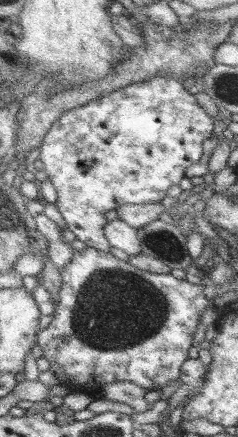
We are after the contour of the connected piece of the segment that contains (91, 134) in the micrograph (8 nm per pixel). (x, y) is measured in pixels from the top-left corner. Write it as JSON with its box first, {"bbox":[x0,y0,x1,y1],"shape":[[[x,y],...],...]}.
{"bbox":[37,76,215,252],"shape":[[[155,76],[149,81],[142,81],[137,85],[126,85],[123,89],[118,89],[109,95],[94,99],[77,109],[72,109],[67,113],[59,116],[59,119],[53,123],[52,127],[45,134],[42,139],[40,147],[37,149],[39,152],[38,159],[43,162],[43,170],[49,181],[53,183],[57,192],[57,200],[55,205],[61,212],[67,227],[75,234],[76,239],[83,242],[87,248],[97,249],[97,252],[109,252],[110,244],[107,242],[104,233],[104,225],[107,223],[105,214],[111,209],[117,209],[121,205],[127,204],[143,204],[143,203],[160,203],[167,192],[173,186],[179,186],[179,182],[184,177],[185,170],[193,163],[197,163],[202,156],[203,142],[211,137],[214,132],[215,124],[214,119],[208,116],[208,113],[201,107],[195,96],[189,93],[181,81],[167,77]]]}

